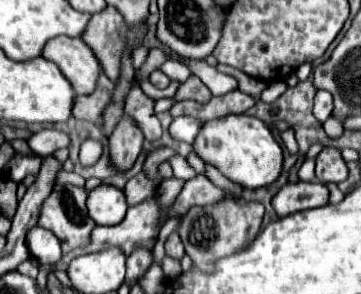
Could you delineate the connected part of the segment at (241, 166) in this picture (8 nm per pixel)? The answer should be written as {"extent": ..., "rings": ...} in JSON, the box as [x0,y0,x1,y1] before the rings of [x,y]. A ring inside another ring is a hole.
{"extent":[194,113,282,189],"rings":[[[244,113],[206,121],[206,127],[202,127],[202,135],[198,135],[198,141],[194,141],[194,151],[204,159],[204,163],[214,165],[230,181],[246,189],[272,185],[282,173],[282,147],[274,139],[270,127],[258,117],[250,117]]]}

